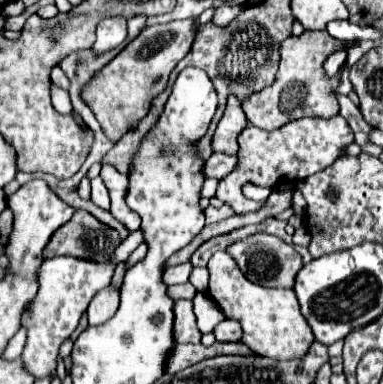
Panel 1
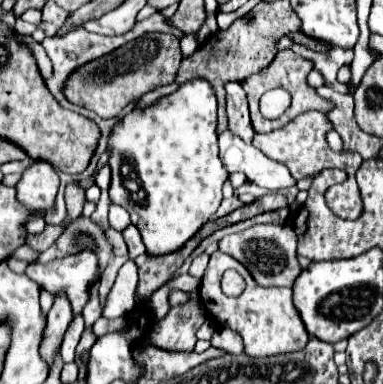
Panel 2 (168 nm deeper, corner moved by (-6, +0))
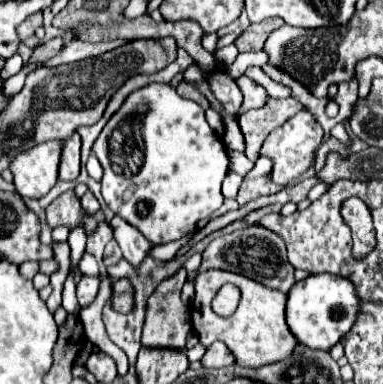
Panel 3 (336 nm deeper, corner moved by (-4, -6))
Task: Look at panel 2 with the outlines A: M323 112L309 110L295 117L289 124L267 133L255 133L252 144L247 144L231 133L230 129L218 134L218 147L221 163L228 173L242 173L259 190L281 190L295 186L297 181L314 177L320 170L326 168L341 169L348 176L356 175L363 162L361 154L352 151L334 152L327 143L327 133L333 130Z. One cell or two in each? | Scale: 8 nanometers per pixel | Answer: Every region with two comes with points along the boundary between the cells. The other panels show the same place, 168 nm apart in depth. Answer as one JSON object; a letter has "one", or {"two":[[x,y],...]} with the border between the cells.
{"A":{"two":[[251,145],[254,145],[271,160],[282,163],[296,181]]}}

